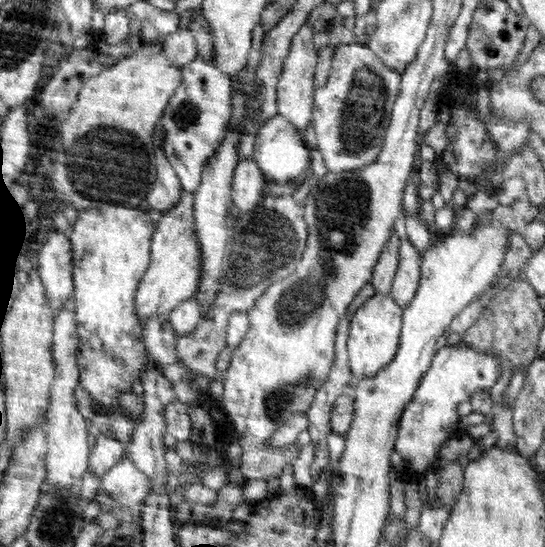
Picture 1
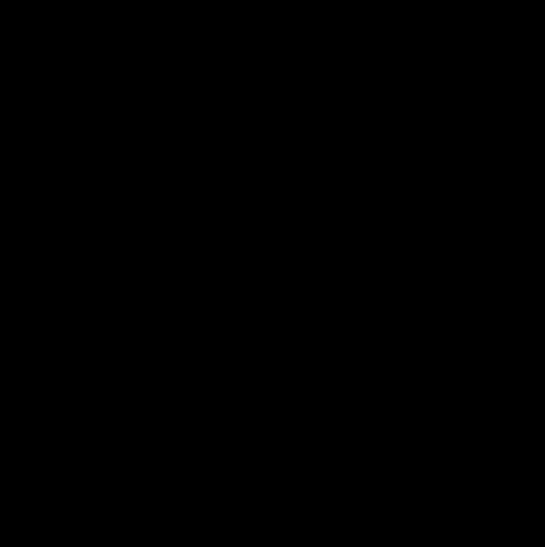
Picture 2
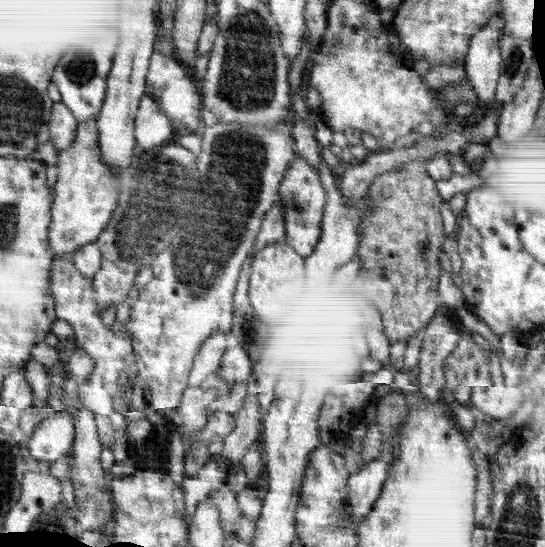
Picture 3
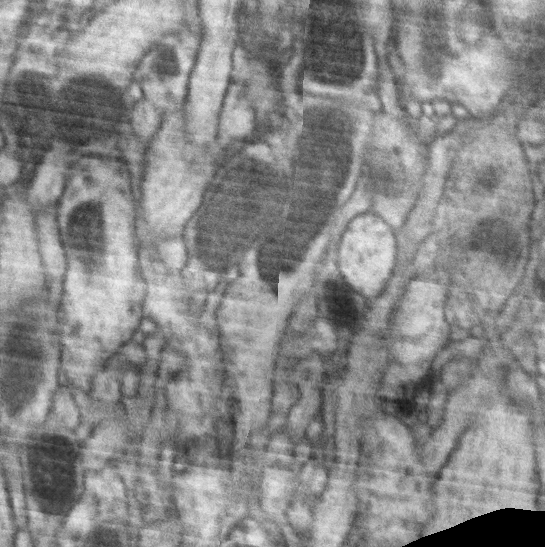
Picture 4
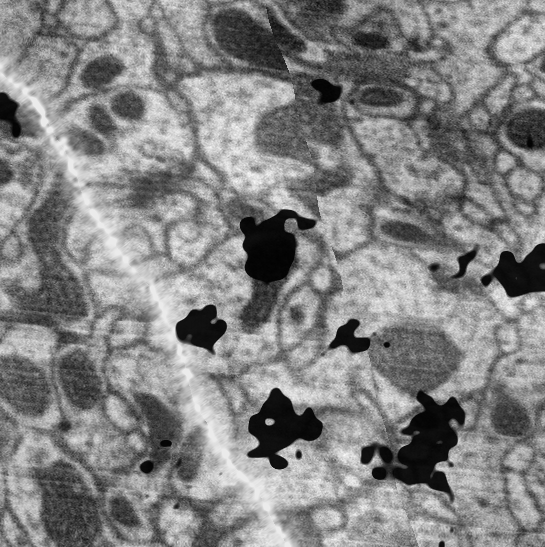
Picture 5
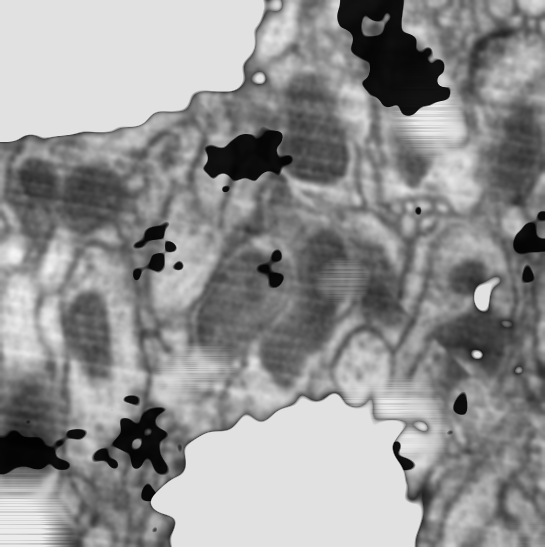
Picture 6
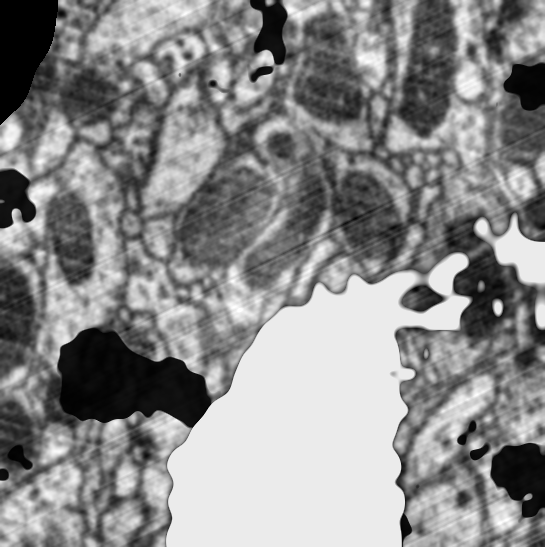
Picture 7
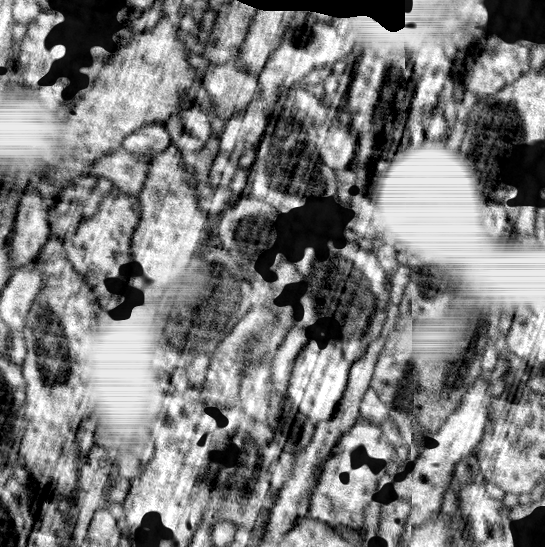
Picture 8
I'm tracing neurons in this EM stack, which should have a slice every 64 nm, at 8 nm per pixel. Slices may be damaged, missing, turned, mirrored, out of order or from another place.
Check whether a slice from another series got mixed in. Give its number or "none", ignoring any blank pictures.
5

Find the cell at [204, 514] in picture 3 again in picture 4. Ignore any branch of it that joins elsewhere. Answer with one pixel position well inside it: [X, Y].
[277, 483]

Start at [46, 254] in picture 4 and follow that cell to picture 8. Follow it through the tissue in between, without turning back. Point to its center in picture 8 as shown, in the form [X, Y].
[22, 291]

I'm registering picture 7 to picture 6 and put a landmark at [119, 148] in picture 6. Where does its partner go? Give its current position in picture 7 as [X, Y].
[121, 48]

